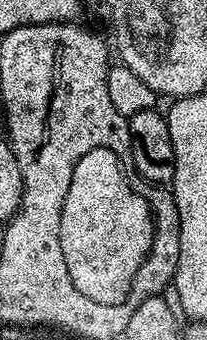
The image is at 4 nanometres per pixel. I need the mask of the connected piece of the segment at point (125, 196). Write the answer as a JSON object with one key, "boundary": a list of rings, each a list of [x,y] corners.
{"boundary":[[[95,148],[76,162],[60,216],[60,247],[71,282],[95,303],[128,301],[139,265],[153,243],[154,224],[144,195],[135,190],[110,149]]]}

